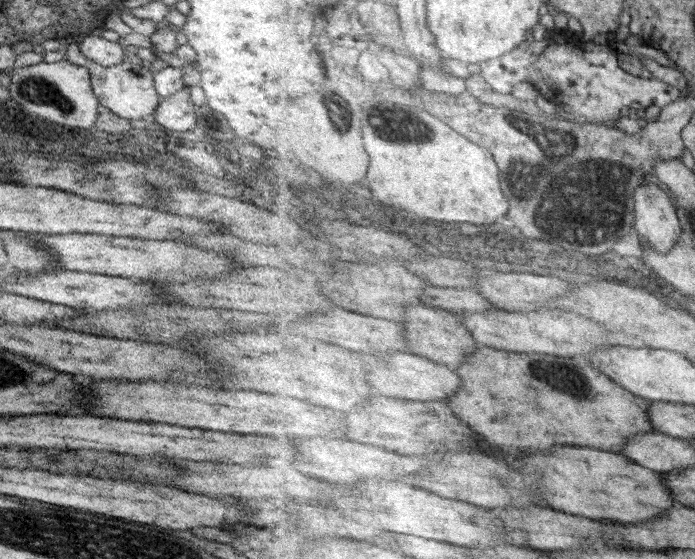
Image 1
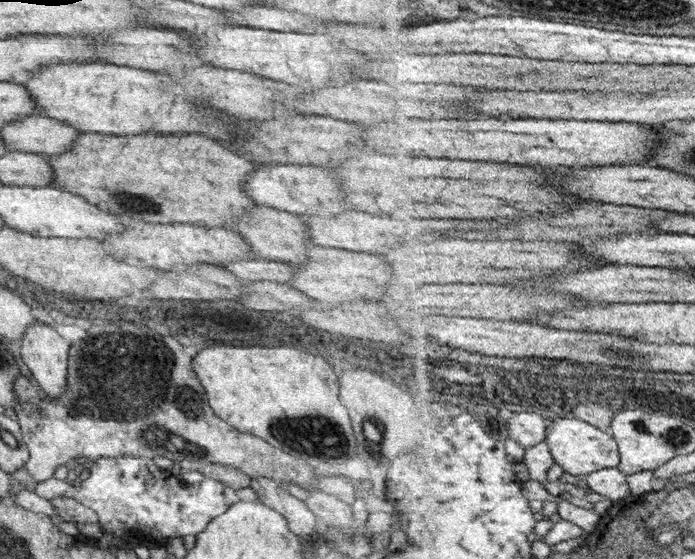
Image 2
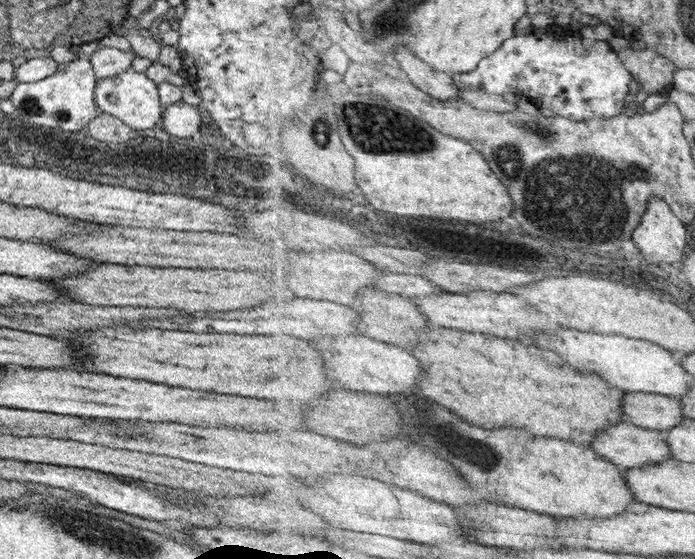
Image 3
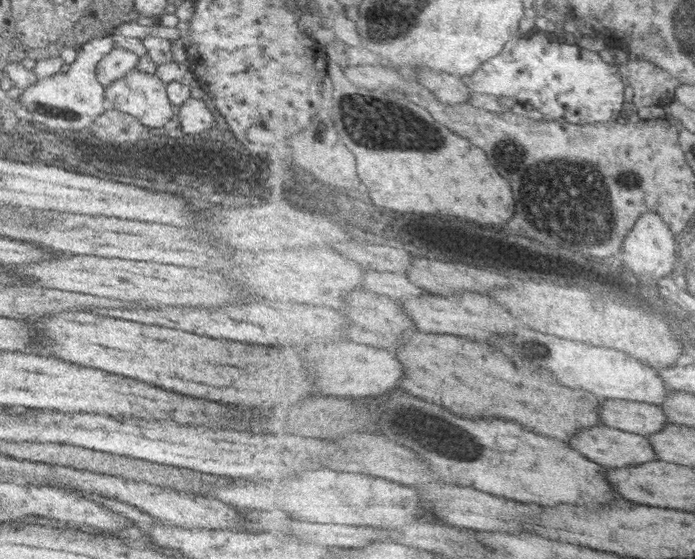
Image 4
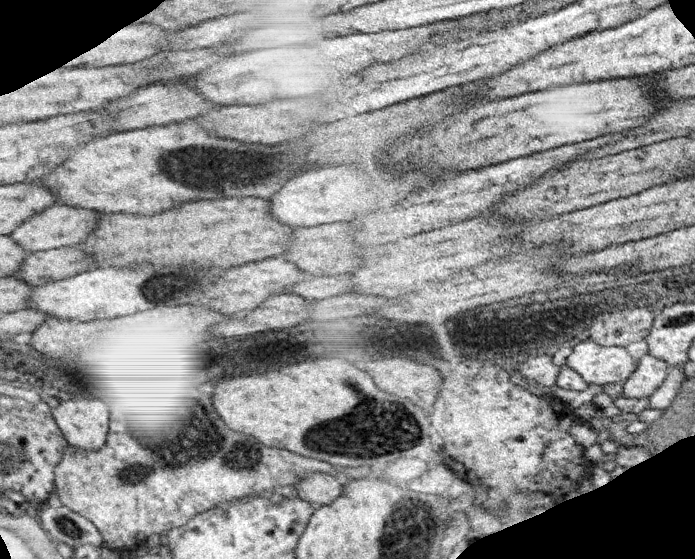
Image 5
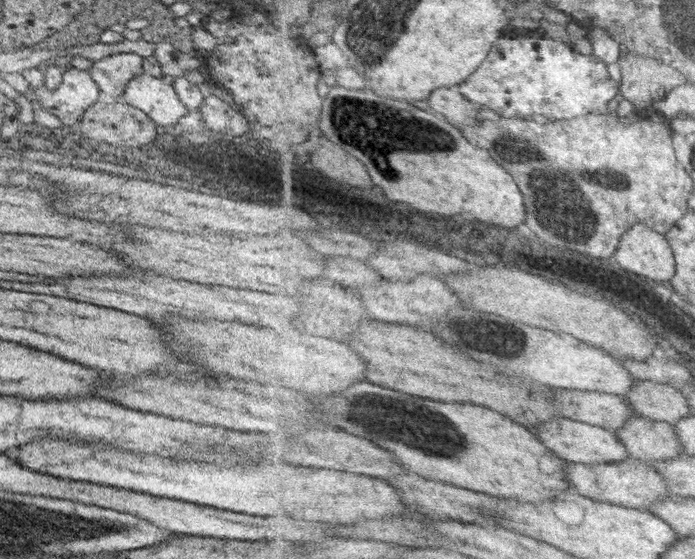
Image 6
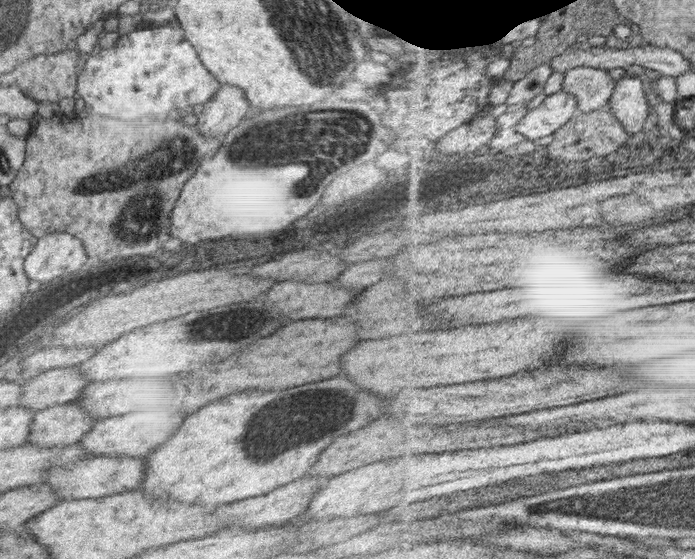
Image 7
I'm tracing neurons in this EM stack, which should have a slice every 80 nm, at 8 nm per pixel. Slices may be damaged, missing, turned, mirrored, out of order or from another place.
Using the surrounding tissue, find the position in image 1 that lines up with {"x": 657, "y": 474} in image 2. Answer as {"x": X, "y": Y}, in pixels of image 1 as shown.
{"x": 55, "y": 60}

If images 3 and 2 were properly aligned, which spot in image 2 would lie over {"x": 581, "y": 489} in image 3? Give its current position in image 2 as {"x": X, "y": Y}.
{"x": 99, "y": 93}

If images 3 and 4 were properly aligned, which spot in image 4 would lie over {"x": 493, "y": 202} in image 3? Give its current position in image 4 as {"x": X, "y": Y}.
{"x": 494, "y": 199}

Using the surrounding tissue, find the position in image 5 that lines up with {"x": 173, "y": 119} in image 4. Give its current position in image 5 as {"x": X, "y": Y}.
{"x": 570, "y": 357}

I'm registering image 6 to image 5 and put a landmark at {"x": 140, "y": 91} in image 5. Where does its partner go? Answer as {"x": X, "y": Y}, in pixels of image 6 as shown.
{"x": 475, "y": 526}

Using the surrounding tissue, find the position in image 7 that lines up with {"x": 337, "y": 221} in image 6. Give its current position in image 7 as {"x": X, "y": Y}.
{"x": 361, "y": 229}

